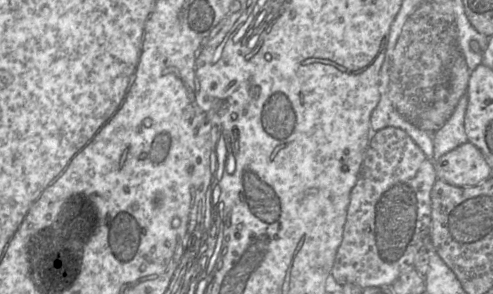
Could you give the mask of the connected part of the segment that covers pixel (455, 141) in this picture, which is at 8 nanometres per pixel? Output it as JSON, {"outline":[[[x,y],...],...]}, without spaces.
{"outline":[[[462,96],[451,116],[448,118],[445,124],[433,135],[433,162],[437,161],[444,154],[468,142],[464,128],[467,103],[467,96]]]}

